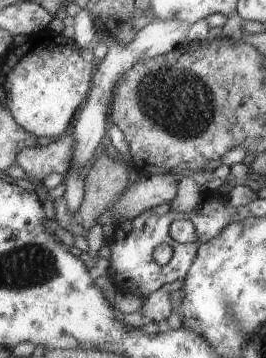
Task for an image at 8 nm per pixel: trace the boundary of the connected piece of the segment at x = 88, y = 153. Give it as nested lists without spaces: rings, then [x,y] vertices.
[[[179,20],[155,21],[147,24],[147,27],[143,27],[128,44],[119,44],[116,39],[110,36],[106,39],[108,52],[101,63],[99,63],[97,70],[95,70],[94,86],[91,87],[90,95],[83,104],[83,109],[79,110],[79,115],[75,118],[75,127],[72,127],[71,135],[73,135],[74,139],[74,150],[68,171],[63,175],[65,185],[67,186],[62,197],[67,202],[68,208],[76,213],[74,215],[77,215],[78,207],[83,201],[85,191],[84,180],[77,177],[77,171],[82,169],[95,155],[95,150],[101,145],[103,137],[108,134],[108,127],[111,124],[109,119],[110,107],[118,82],[137,62],[166,54],[174,47],[177,47],[179,43],[185,43],[188,28],[189,25],[187,23]]]

